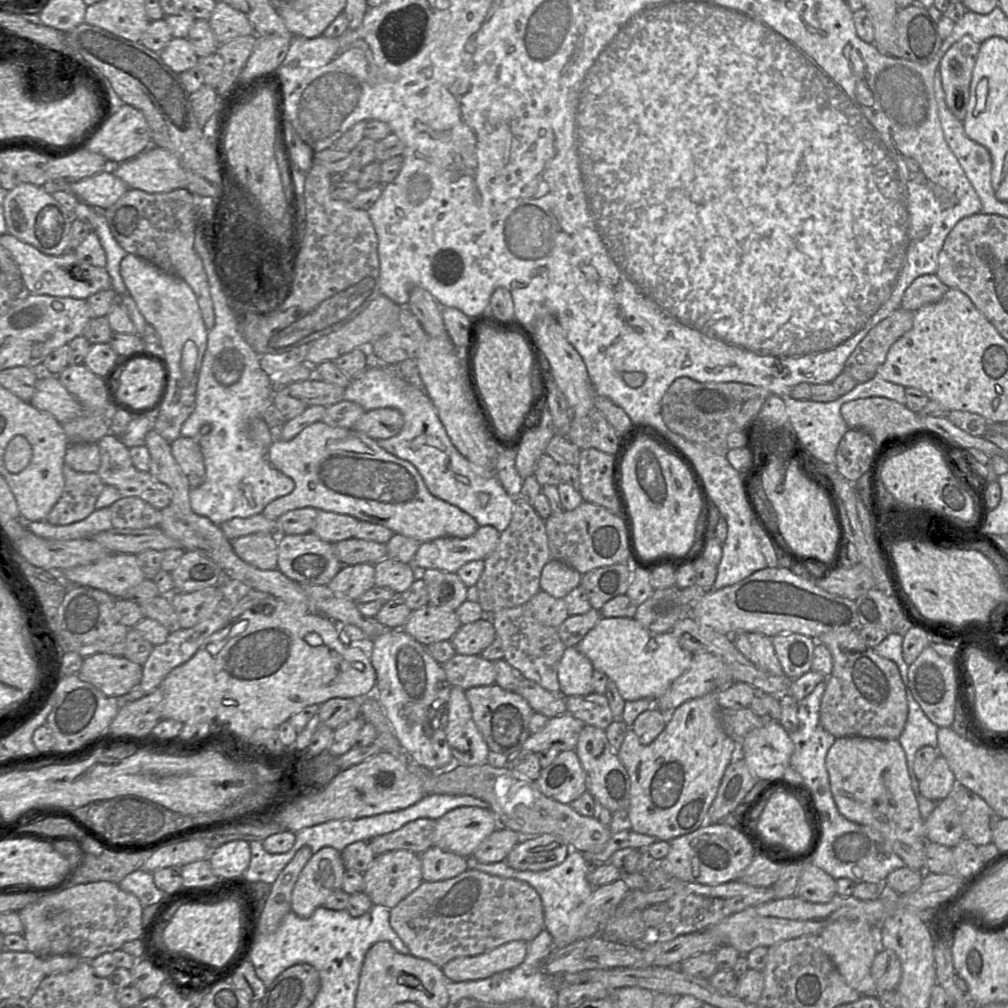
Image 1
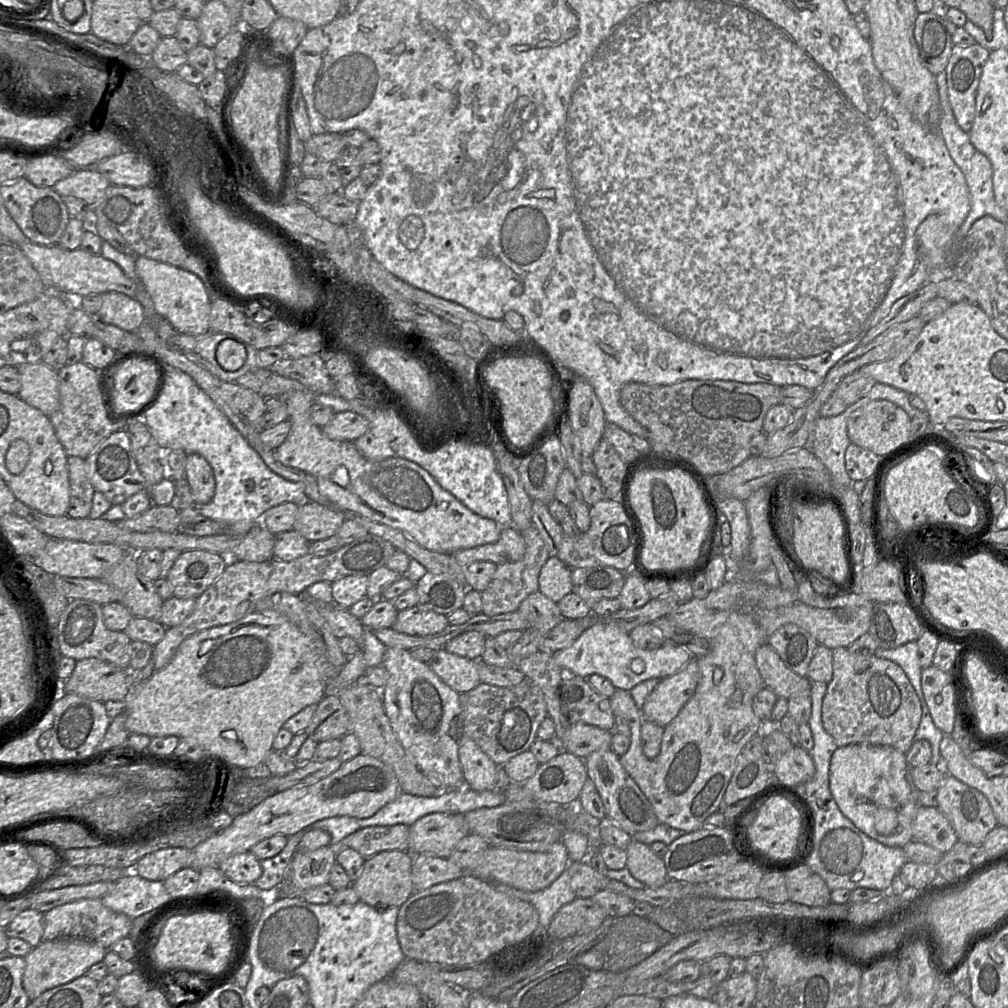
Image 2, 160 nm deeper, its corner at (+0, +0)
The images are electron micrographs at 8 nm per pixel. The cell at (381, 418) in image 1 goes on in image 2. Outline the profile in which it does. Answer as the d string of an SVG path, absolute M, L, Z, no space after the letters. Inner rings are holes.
M343 411L337 412L321 429L329 439L354 442L363 436L368 428L369 422L365 417L355 412Z

